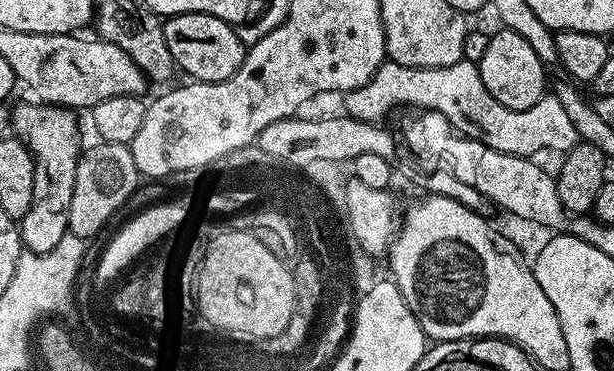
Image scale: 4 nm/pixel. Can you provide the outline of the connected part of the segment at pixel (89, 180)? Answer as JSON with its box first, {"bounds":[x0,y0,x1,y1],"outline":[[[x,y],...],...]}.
{"bounds":[67,141,141,240],"outline":[[[100,141],[98,145],[92,150],[82,151],[73,184],[73,201],[69,203],[67,229],[84,240],[90,240],[130,200],[135,185],[141,182],[137,164],[133,164],[130,145],[122,146],[105,141]]]}

